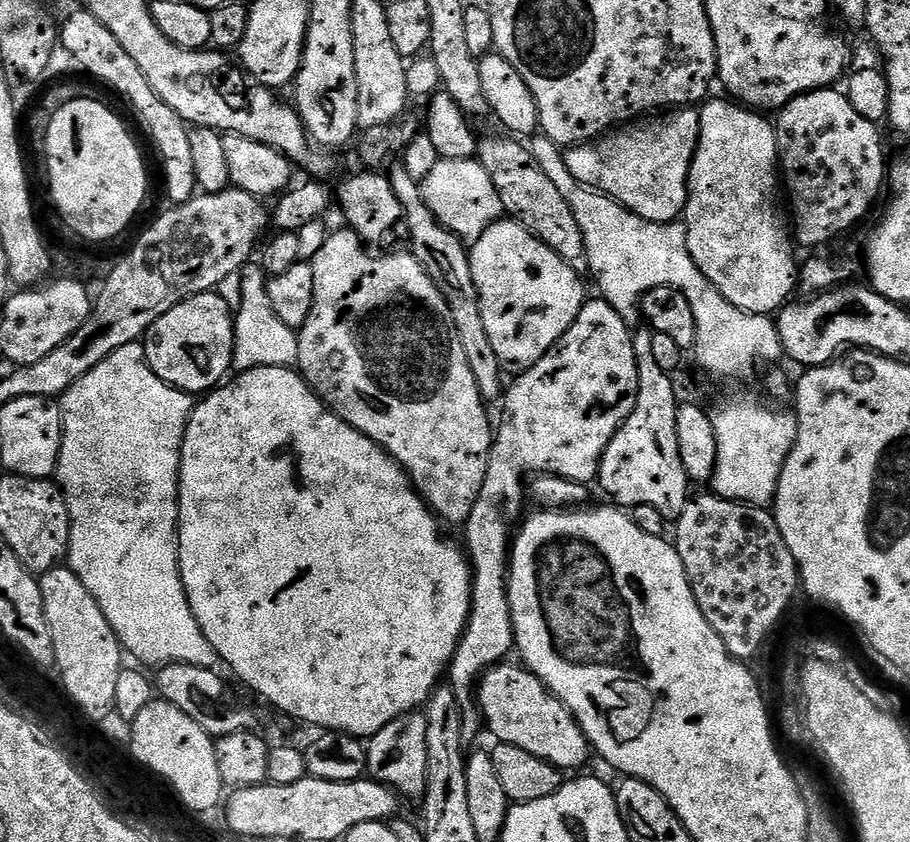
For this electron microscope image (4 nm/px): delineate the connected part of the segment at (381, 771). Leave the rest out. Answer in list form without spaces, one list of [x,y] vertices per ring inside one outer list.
[[[423,711],[407,712],[404,716],[394,718],[378,734],[367,741],[368,770],[367,775],[384,784],[401,797],[419,801],[426,790],[426,718]]]

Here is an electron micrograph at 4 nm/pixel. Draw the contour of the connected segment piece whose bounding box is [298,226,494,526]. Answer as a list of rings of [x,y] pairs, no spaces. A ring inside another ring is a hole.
[[[344,226],[341,227],[341,232],[333,231],[326,238],[326,242],[322,246],[322,250],[318,250],[318,254],[313,258],[310,263],[314,270],[314,302],[312,303],[312,309],[310,310],[310,318],[306,318],[306,322],[300,329],[298,329],[298,335],[300,341],[298,342],[298,371],[301,376],[304,377],[309,386],[311,386],[313,392],[332,409],[336,415],[342,417],[346,423],[352,428],[357,428],[362,434],[366,434],[366,438],[373,440],[379,448],[384,448],[393,458],[404,467],[405,474],[408,475],[408,479],[412,481],[417,492],[424,497],[425,501],[438,513],[441,521],[456,524],[456,526],[462,526],[470,518],[470,510],[474,506],[474,502],[478,502],[478,494],[482,494],[482,482],[486,482],[486,466],[488,465],[488,455],[492,452],[492,442],[494,439],[494,424],[488,421],[488,412],[486,409],[486,402],[480,396],[478,390],[478,382],[474,382],[474,370],[470,370],[470,362],[466,362],[466,354],[462,350],[462,338],[458,338],[458,326],[454,326],[452,321],[452,315],[450,314],[450,306],[446,302],[446,298],[442,294],[442,290],[438,290],[436,283],[428,277],[428,271],[418,263],[416,257],[412,255],[411,251],[404,250],[404,252],[392,252],[396,250],[388,250],[383,256],[383,251],[373,250],[369,245],[365,244],[360,239],[360,235],[357,232],[352,231],[351,228]]]

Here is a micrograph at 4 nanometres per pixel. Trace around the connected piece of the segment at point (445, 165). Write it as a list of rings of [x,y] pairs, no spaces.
[[[441,158],[426,174],[422,182],[426,206],[450,229],[453,234],[465,242],[475,242],[480,235],[497,220],[501,219],[500,189],[494,186],[488,171],[479,159],[445,160]]]

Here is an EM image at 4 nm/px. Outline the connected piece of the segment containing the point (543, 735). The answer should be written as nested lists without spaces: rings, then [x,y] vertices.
[[[505,662],[485,672],[478,685],[478,707],[487,731],[489,728],[499,743],[518,746],[518,750],[526,750],[526,754],[534,754],[534,758],[542,758],[561,770],[580,768],[584,763],[585,767],[589,763],[590,745],[586,734],[563,702],[527,668],[515,668],[512,662]]]

